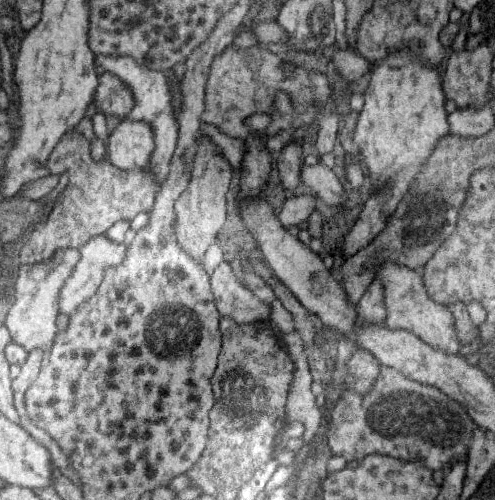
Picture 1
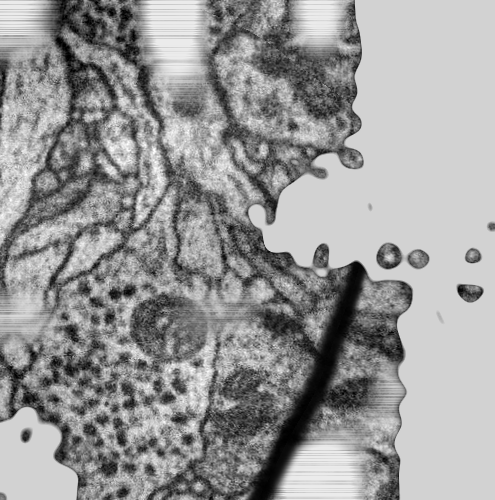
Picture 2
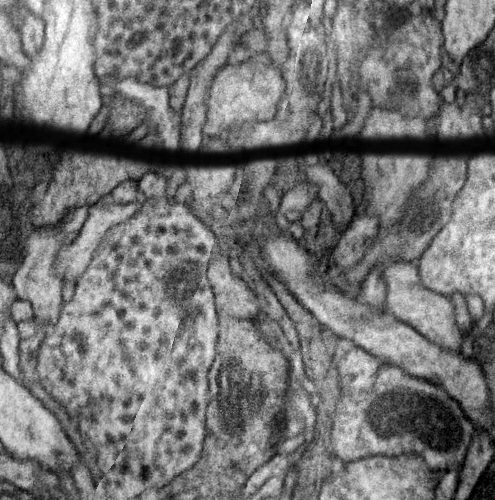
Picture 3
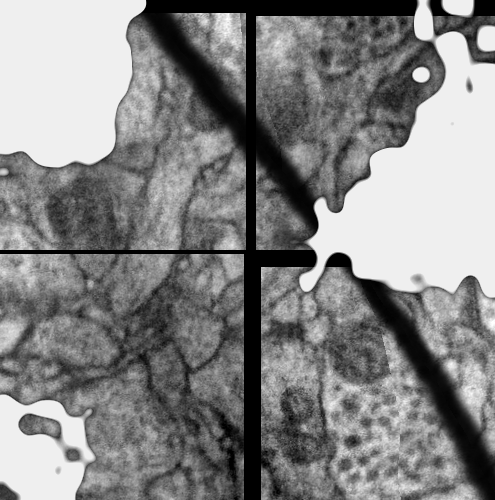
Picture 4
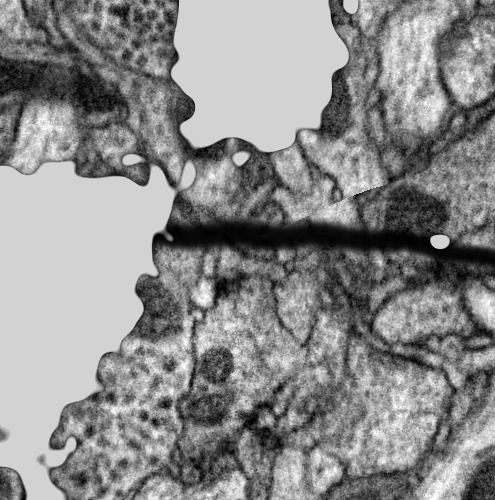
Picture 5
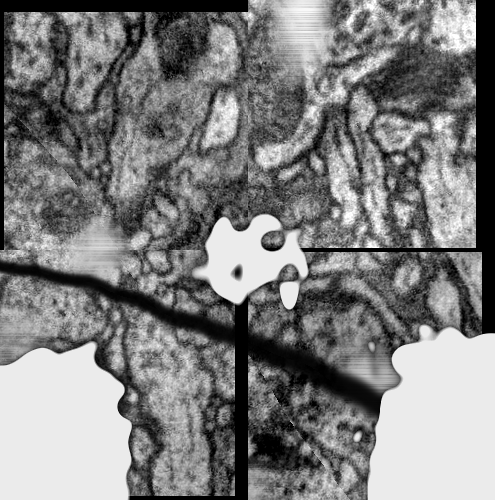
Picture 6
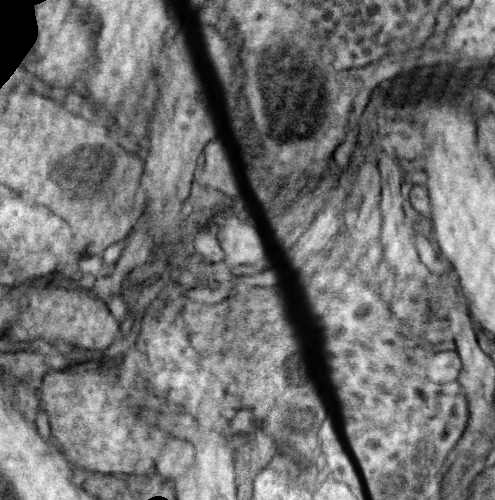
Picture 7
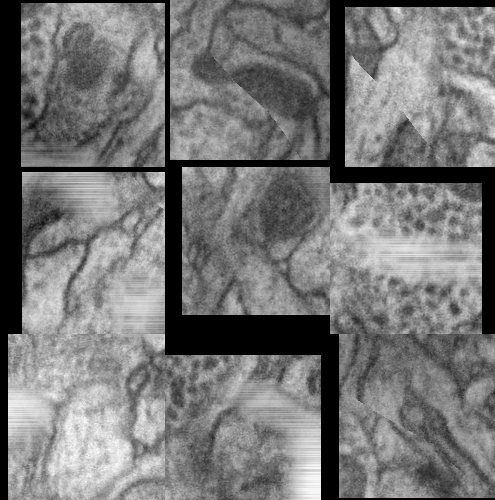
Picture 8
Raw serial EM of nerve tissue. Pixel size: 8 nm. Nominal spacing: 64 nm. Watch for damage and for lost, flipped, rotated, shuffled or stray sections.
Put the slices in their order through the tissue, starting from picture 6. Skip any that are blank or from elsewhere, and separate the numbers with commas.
6, 7, 5, 4, 2, 8, 1, 3

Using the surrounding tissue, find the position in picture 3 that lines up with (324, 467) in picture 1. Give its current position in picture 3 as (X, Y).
(320, 468)

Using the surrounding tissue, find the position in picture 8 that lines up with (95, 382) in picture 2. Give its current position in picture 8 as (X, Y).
(403, 223)

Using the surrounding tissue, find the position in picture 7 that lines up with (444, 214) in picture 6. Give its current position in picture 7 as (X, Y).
(454, 226)

